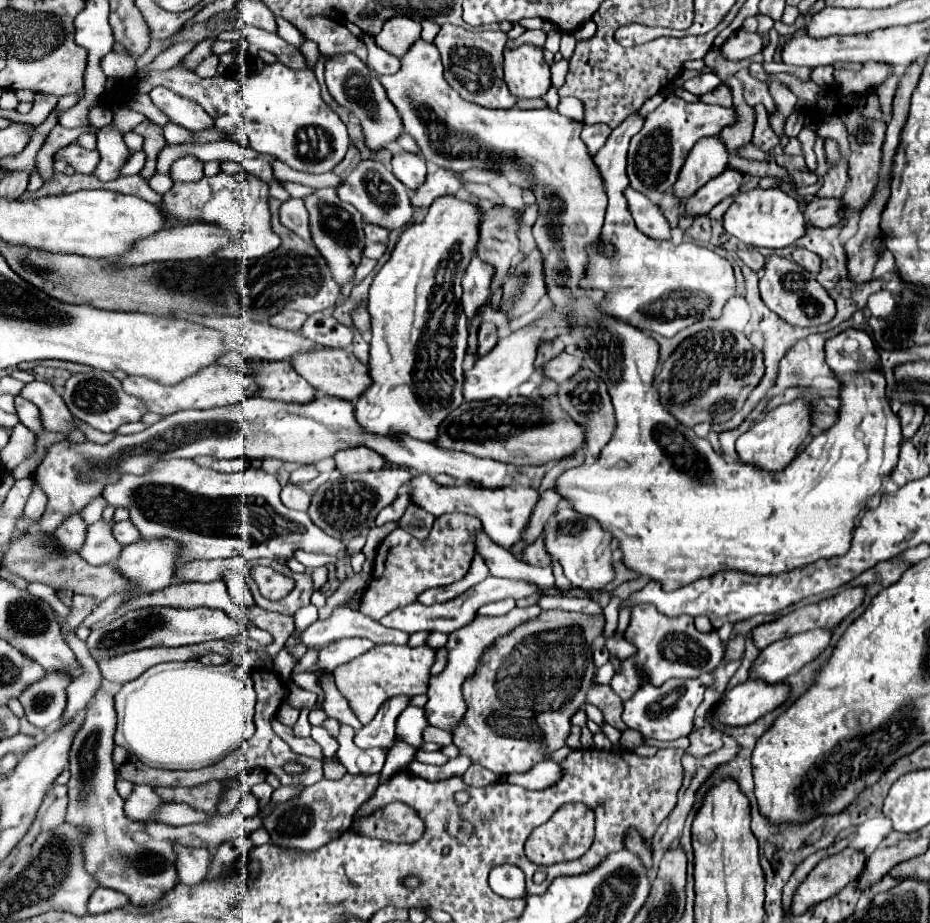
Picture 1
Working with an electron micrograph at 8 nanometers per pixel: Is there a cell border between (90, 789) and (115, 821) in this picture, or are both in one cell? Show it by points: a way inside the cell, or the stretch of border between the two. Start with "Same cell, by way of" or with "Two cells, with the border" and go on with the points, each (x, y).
Same cell, by way of (105, 806)

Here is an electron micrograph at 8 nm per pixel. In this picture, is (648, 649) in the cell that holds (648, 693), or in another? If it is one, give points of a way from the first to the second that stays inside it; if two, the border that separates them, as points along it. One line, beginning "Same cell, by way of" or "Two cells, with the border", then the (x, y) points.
Two cells, with the border (645, 678), (656, 686), (661, 686), (662, 684), (665, 684), (665, 681), (668, 681), (672, 678), (699, 678)

